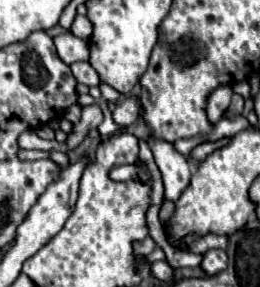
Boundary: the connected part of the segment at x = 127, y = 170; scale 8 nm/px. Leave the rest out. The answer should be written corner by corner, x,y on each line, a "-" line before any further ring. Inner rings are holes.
122,165
120,169
112,169
110,177
112,177
114,181
126,181
128,177
140,177
140,179
144,181
144,175
142,175
140,169
136,169
134,165

